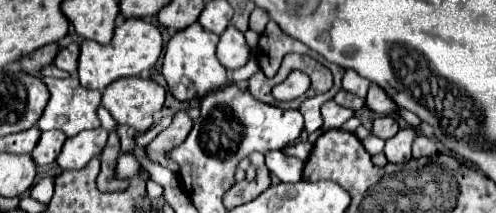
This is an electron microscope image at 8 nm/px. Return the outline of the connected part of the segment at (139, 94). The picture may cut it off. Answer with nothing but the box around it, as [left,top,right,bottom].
[101,76,165,132]

